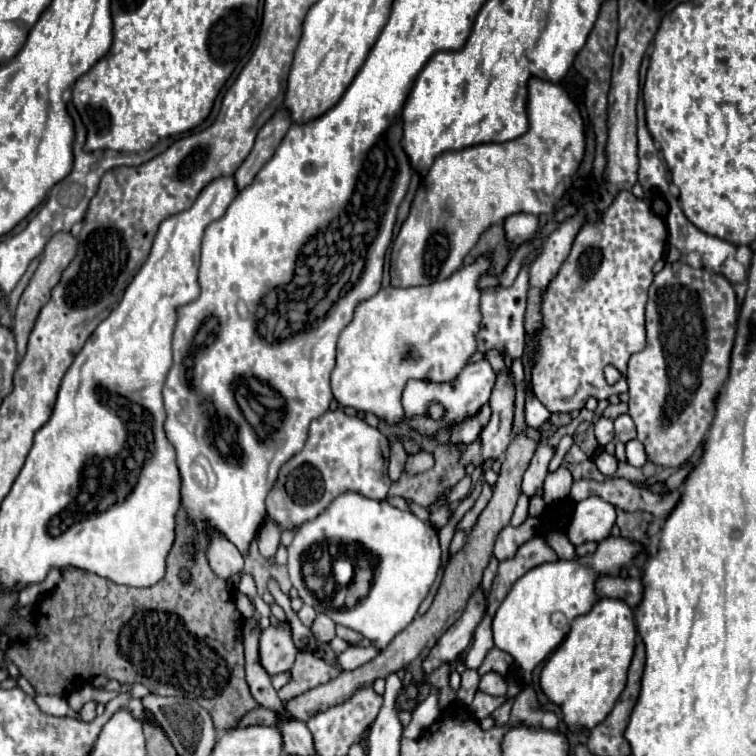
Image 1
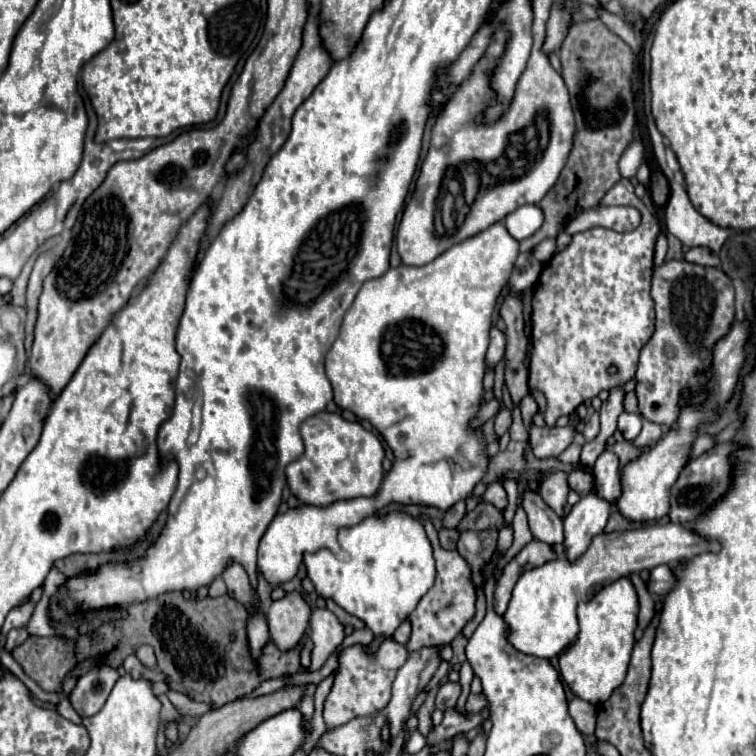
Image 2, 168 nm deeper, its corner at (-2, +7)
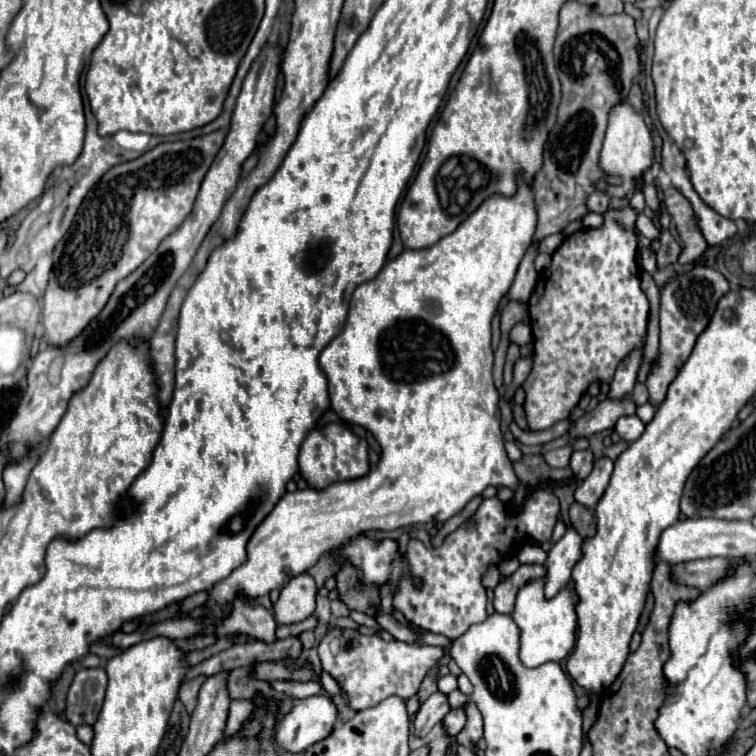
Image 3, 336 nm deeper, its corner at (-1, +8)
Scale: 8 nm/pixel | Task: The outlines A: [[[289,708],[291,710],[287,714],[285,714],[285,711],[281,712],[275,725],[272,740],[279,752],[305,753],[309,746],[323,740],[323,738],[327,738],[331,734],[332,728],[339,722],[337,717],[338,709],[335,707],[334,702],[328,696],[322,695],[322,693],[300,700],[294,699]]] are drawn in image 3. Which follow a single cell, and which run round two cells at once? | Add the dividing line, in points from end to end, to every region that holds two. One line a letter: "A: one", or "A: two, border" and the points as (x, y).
A: one

